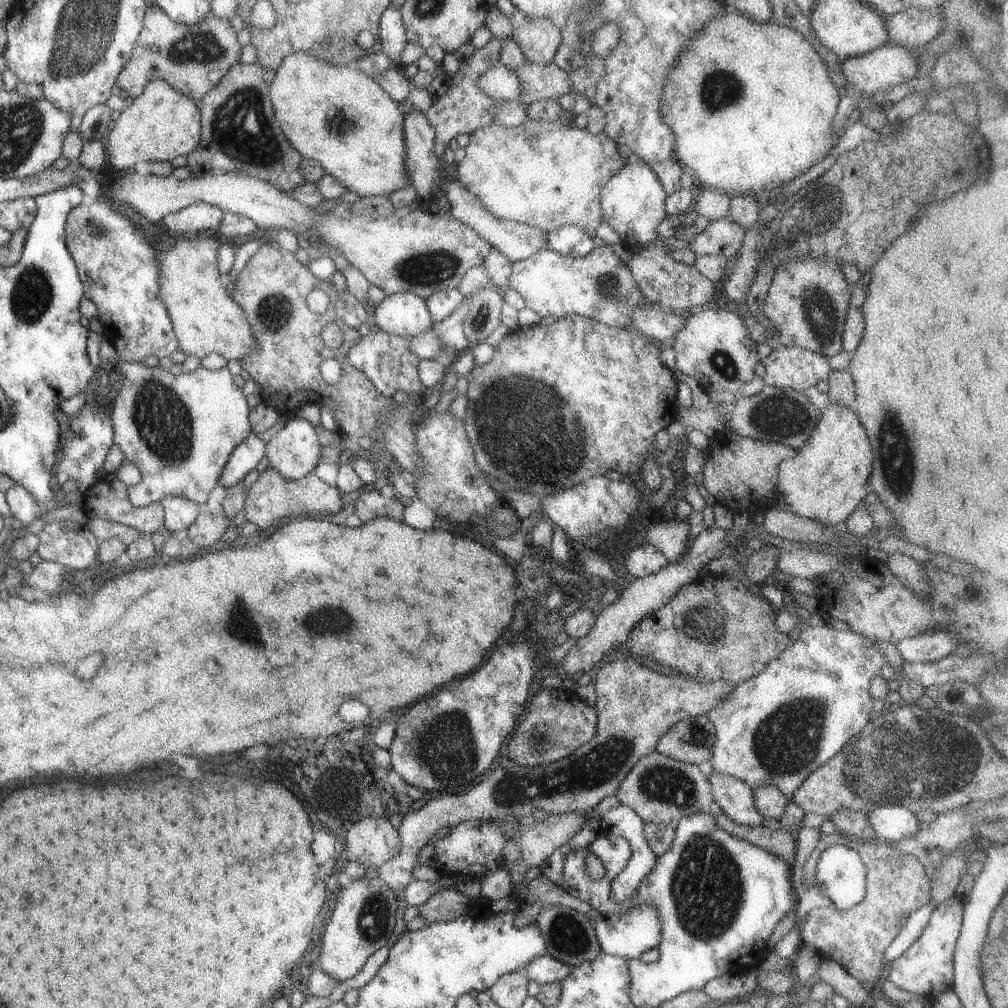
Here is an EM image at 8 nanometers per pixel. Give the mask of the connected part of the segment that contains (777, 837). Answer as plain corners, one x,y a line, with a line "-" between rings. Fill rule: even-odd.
722,813
714,818
717,828
721,828
726,834
762,848
765,852
781,858
785,864
790,866
793,864
793,858
797,851
795,834
789,834
783,829
771,830
762,825
757,828
747,828
747,826
731,822

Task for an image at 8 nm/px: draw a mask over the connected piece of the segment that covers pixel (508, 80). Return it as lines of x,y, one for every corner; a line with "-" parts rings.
503,64
494,65
489,70
485,70
477,82
475,82
479,92
496,100
516,100
519,96
519,80
511,69
507,69

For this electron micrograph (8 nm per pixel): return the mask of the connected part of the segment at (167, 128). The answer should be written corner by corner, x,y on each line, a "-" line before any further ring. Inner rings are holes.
149,80
139,96
117,113
105,142
106,165
119,172
129,172
136,162
167,161
186,156
199,143
200,117
197,104
177,92
163,80

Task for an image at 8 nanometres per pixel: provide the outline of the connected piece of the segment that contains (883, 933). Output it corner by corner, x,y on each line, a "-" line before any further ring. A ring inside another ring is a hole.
835,831
834,834
821,834
815,848
813,848
813,852
805,859
801,867
803,889
810,890
816,884
816,862
820,855
831,845
845,845
855,849
855,852
857,852
866,875
864,898
858,904
847,909
834,908
833,904
825,908
812,908
799,920
795,932
799,934
802,946
812,948
819,958
822,957
837,962
849,976
853,976
859,984
863,984
871,990
879,978
884,977
887,964
883,960
883,954
885,949
899,934
901,927
904,925
901,922
905,923
907,916
911,912
921,908
929,901
930,875
913,856
901,854
890,843
879,842
876,839
859,841
857,838
838,834

